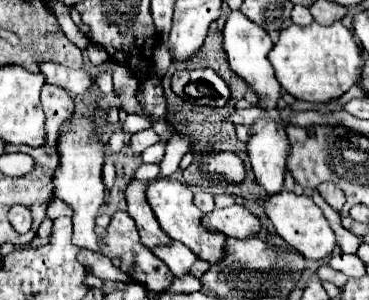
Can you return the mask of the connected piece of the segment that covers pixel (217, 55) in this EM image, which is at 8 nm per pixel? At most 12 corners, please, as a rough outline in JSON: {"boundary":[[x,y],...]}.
{"boundary":[[217,23],[209,27],[203,47],[173,69],[213,69],[239,101],[249,89],[227,63]]}

